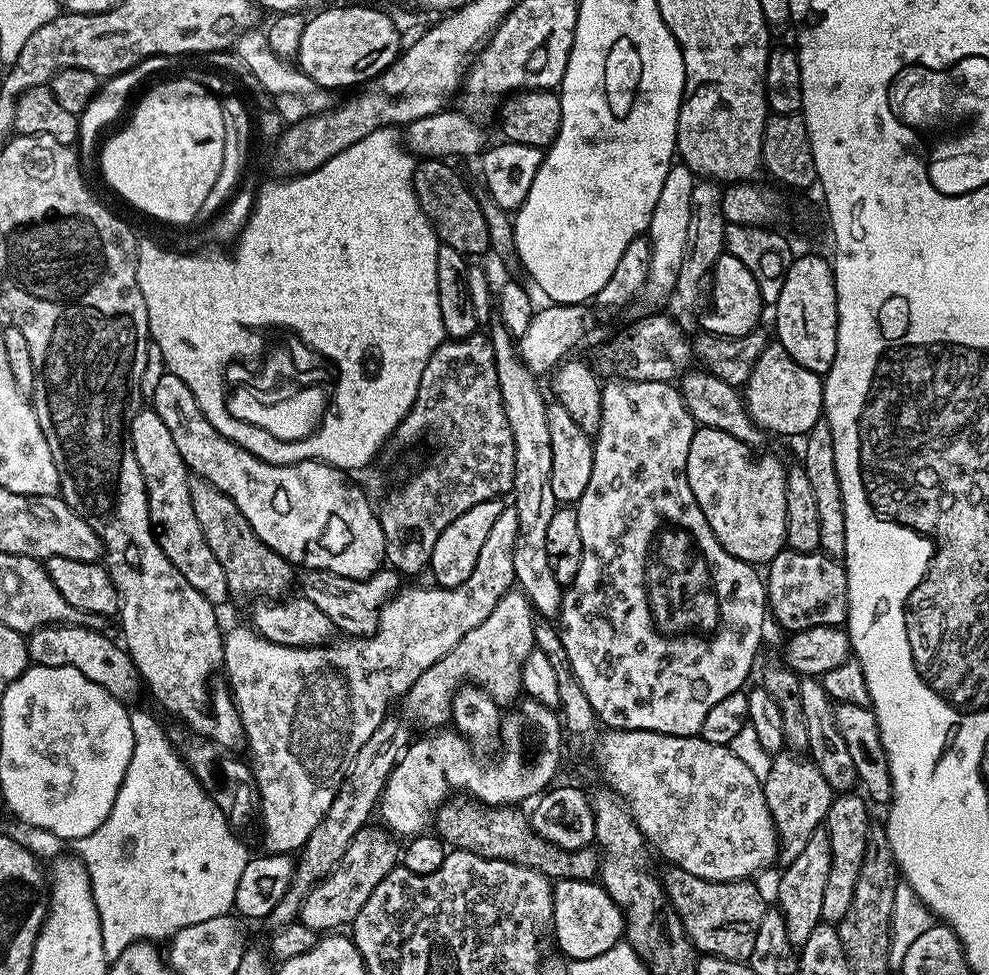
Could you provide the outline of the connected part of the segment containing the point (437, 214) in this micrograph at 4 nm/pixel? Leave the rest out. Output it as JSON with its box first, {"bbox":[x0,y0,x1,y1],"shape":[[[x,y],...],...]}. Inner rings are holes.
{"bbox":[414,158,489,258],"shape":[[[424,158],[417,163],[414,170],[416,197],[441,244],[450,245],[465,258],[480,256],[489,251],[486,219],[463,175],[448,164],[451,163],[440,158]]]}

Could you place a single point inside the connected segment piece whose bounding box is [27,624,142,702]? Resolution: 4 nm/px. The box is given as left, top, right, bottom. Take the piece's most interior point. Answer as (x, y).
(85, 649)

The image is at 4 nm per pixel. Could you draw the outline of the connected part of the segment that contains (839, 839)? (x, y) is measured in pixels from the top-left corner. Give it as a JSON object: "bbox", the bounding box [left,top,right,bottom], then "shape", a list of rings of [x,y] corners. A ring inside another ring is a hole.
{"bbox":[821,791,870,922],"shape":[[[855,791],[833,795],[832,805],[828,811],[826,831],[830,838],[832,861],[830,862],[830,878],[826,881],[826,894],[822,897],[821,921],[838,922],[850,910],[850,898],[854,898],[854,886],[858,882],[858,874],[862,870],[862,858],[866,854],[868,841],[868,808],[870,804],[863,795],[856,796]]]}

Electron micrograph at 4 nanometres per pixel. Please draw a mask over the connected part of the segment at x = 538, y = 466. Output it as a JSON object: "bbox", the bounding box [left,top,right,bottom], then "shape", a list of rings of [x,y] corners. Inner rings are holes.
{"bbox":[490,322,562,618],"shape":[[[496,322],[490,331],[492,349],[496,359],[496,373],[500,383],[502,402],[516,451],[516,469],[510,493],[511,503],[518,514],[518,542],[514,542],[514,574],[516,584],[528,595],[533,609],[541,617],[554,618],[559,615],[562,585],[554,578],[553,557],[546,554],[546,529],[550,518],[554,518],[558,501],[550,486],[552,469],[552,447],[548,425],[548,404],[536,385],[537,377],[521,361],[518,344],[505,330],[503,323]]]}

